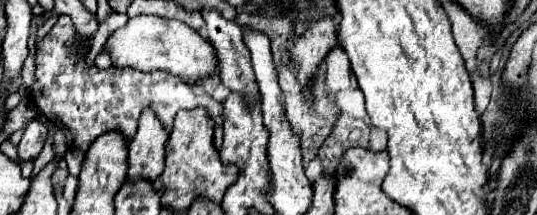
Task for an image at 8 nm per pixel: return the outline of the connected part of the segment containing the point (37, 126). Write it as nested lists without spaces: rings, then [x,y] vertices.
[[[31,121],[25,127],[25,133],[17,145],[17,153],[21,161],[33,161],[43,149],[43,143],[47,139],[47,127],[39,121]]]

